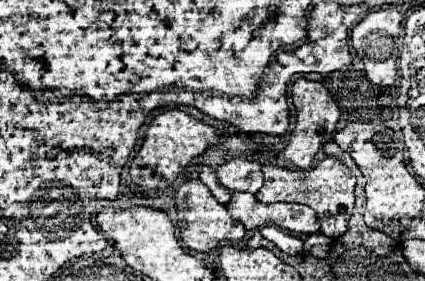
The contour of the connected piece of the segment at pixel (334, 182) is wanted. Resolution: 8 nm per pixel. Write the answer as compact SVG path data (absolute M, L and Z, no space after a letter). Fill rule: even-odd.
M326 157L314 169L308 169L308 171L302 171L302 169L290 171L276 165L263 165L261 168L264 173L264 185L256 193L256 199L260 203L270 205L276 201L290 201L290 203L312 205L320 221L320 233L336 239L348 231L348 219L354 207L356 177L350 175L350 169L344 163L340 163L334 157Z

